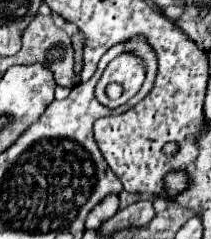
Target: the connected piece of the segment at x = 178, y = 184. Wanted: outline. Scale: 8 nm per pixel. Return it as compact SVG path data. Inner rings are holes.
M171 172L165 176L165 188L167 192L171 192L171 196L175 192L183 192L187 186L187 176L183 172Z

